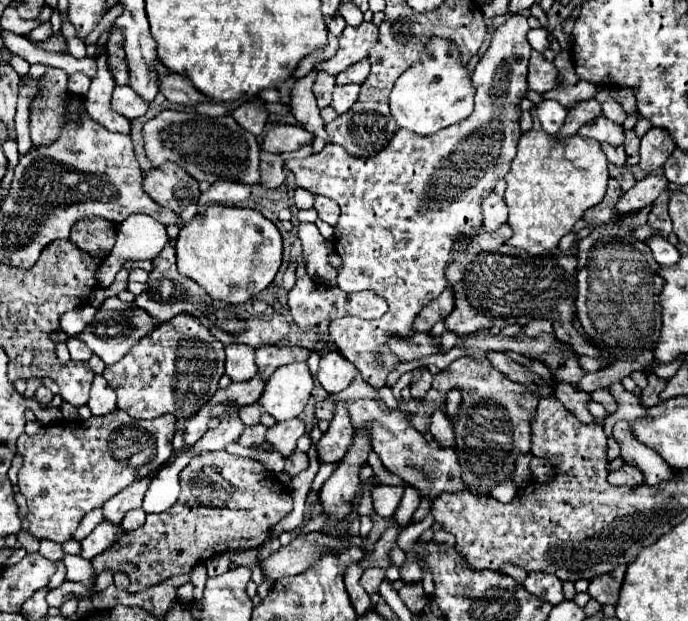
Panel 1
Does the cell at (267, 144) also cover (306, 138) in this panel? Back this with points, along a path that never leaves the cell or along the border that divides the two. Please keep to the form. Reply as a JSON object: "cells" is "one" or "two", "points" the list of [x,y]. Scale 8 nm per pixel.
{"cells":"one","points":[[286,142]]}

